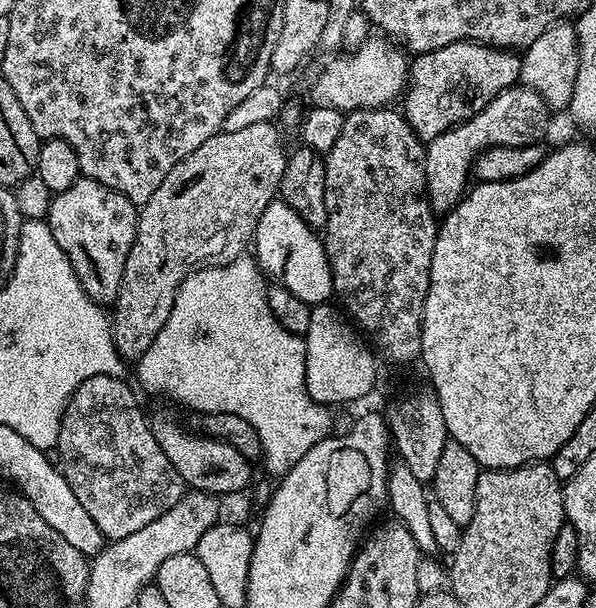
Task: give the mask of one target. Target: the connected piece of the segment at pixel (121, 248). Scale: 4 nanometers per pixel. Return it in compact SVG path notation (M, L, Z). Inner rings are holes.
M79 178L67 190L54 195L47 223L59 250L67 254L75 278L93 301L99 306L112 305L127 266L127 254L135 242L138 205L123 194L111 190L94 180Z

